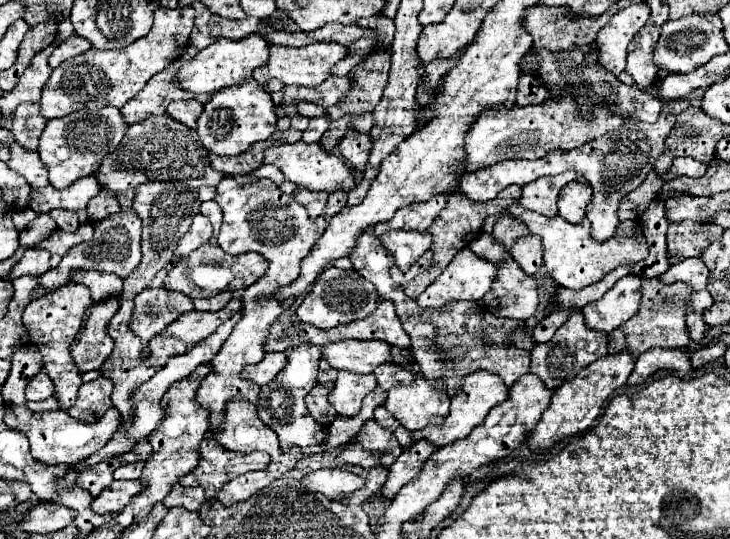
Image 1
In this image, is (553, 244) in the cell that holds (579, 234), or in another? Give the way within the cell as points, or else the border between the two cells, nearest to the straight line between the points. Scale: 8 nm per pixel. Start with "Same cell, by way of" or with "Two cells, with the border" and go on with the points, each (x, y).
Same cell, by way of (566, 242)

